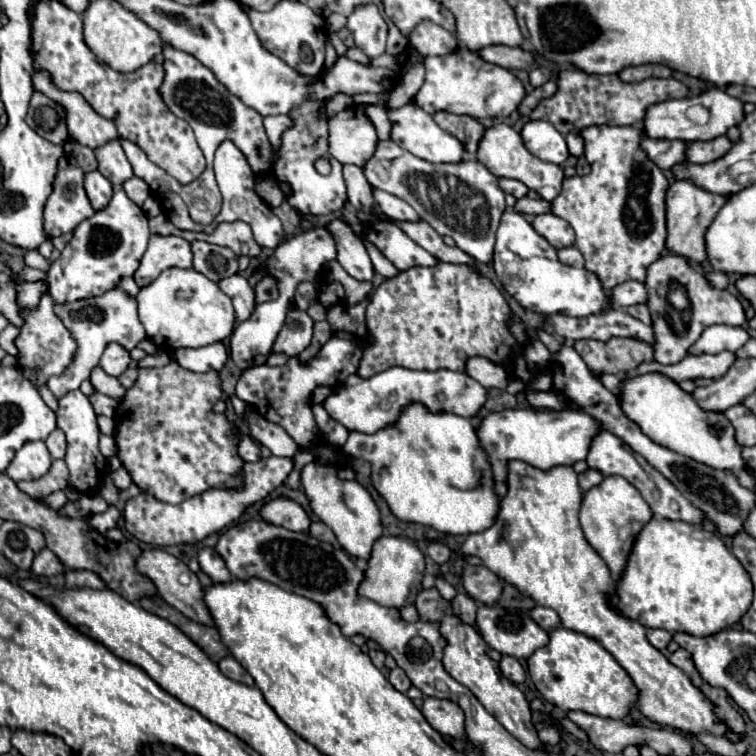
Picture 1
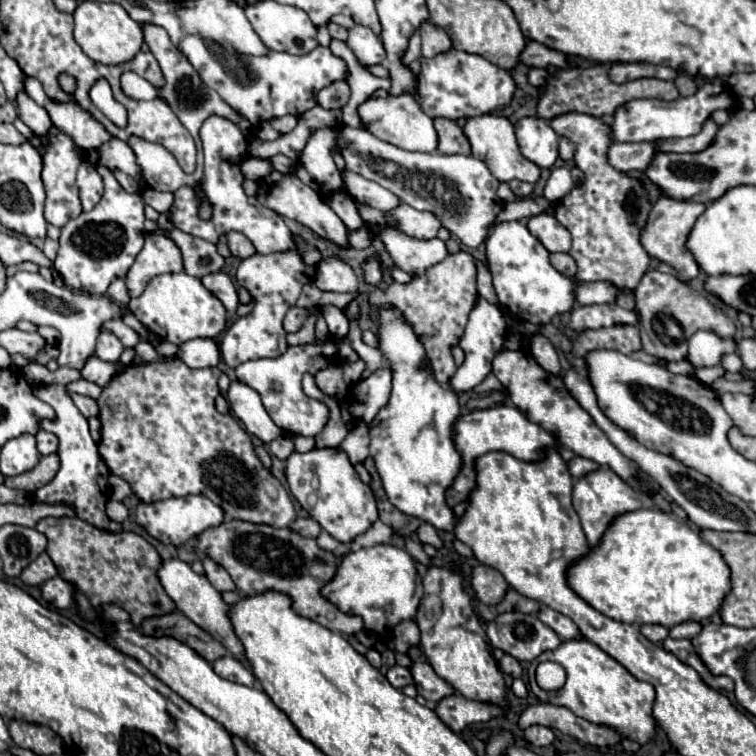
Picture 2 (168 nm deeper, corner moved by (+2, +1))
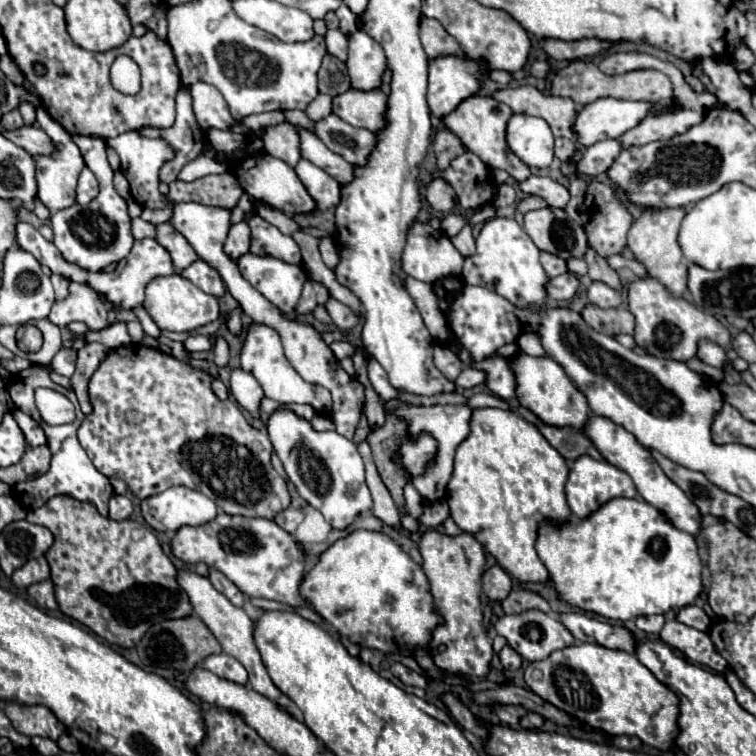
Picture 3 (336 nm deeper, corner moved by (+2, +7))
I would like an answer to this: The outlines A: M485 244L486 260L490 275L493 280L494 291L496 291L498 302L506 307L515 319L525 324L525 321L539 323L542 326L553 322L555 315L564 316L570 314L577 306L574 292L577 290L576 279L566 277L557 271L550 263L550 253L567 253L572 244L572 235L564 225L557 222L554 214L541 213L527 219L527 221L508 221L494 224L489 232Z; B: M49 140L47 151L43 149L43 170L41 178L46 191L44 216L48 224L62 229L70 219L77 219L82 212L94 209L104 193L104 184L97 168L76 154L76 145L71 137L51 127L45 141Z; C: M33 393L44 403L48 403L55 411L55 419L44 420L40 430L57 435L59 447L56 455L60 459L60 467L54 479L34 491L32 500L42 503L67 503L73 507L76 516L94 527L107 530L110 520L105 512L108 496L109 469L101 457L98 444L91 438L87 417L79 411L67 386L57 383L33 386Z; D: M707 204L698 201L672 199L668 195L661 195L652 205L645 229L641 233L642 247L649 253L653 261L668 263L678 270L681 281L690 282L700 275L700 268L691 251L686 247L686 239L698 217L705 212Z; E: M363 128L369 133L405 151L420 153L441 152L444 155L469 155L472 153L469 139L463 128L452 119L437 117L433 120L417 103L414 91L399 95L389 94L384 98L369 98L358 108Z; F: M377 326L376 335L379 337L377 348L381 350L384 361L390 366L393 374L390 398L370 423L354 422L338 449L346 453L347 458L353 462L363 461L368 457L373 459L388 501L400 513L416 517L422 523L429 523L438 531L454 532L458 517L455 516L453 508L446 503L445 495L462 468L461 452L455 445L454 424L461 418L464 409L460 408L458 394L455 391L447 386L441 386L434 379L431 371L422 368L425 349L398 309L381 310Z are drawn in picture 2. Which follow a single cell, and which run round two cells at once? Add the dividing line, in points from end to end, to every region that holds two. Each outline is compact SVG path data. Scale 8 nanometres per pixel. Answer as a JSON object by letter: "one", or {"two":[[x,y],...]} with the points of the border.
{"A":{"two":[[525,221],[524,223],[528,230],[549,253]]},"B":{"two":[[82,158],[75,173],[75,183],[82,211]]},"C":"one","D":"one","E":{"two":[[434,120],[434,129],[438,137],[438,145],[436,147],[438,151]]},"F":"one"}

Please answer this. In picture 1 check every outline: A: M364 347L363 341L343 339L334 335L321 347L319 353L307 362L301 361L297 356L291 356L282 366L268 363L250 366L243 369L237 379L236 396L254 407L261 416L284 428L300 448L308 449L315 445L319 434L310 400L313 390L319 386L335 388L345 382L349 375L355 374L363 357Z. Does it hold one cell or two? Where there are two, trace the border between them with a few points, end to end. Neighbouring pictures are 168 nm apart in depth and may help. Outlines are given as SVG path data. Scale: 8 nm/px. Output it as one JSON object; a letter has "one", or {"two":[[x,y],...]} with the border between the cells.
{"A":"one"}

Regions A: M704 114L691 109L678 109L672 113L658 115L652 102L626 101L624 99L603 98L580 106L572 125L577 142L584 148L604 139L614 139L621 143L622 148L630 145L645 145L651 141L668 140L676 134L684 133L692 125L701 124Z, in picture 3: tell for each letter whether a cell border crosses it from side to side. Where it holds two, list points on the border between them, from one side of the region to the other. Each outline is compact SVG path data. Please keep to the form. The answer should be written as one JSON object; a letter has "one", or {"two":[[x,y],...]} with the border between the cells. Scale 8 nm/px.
{"A":{"two":[[656,115],[646,115],[637,124],[613,138]]}}

